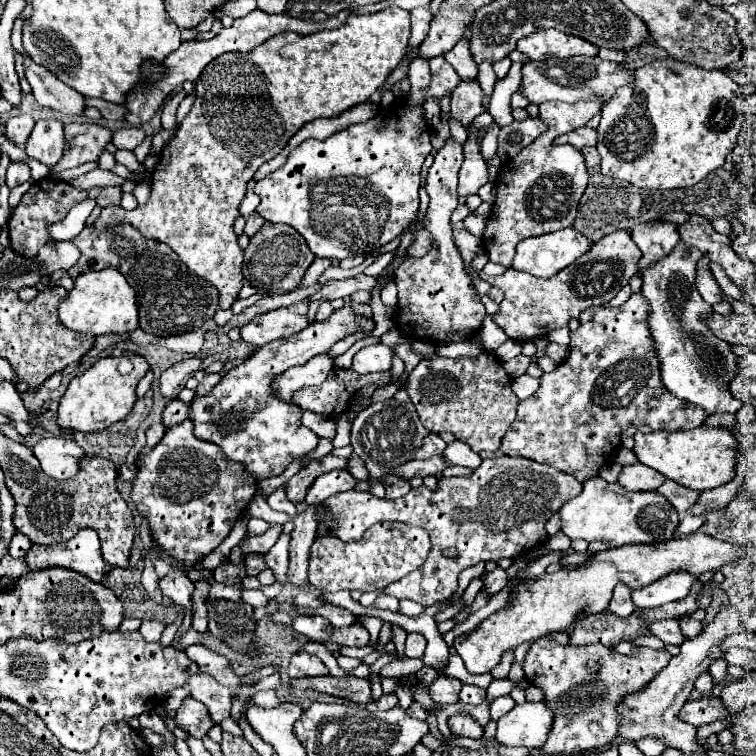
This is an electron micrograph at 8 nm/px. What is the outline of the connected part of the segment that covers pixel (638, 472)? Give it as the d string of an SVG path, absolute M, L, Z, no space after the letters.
M632 464L632 466L624 466L622 474L618 478L618 482L626 488L626 490L656 490L660 486L660 482L664 482L666 478L644 466L644 464Z

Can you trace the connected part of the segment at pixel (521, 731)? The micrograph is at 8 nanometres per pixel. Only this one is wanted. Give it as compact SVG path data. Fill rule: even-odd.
M544 702L516 704L498 720L496 740L506 746L540 748L552 728L552 712Z

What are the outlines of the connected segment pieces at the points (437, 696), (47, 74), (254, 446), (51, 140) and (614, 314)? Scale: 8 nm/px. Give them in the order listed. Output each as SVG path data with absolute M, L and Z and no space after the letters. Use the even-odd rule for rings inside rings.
M438 676L432 684L430 684L430 698L438 704L454 704L458 702L458 694L460 694L460 688L464 684L458 680L458 678L452 678L452 676Z
M22 52L26 78L32 86L32 94L40 106L60 110L64 114L82 114L84 96L60 82L50 70L44 70L40 64L32 62L32 56Z
M344 304L340 310L334 310L328 320L312 322L308 328L288 338L260 346L248 360L228 370L224 380L220 380L208 396L192 400L190 418L196 426L194 434L202 440L218 444L230 460L242 462L246 470L258 480L282 474L296 456L316 448L318 436L306 426L302 426L302 410L296 404L286 404L272 394L272 378L292 366L306 364L310 358L328 352L332 344L336 344L348 334L368 334L372 330L374 320L370 316L358 314L352 304Z
M38 120L26 142L26 154L52 166L64 154L64 146L64 124L58 120Z
M632 294L628 302L624 302L622 306L618 308L612 308L612 306L598 306L598 308L592 308L592 310L584 310L584 314L580 316L586 316L580 326L576 330L570 332L570 356L554 370L554 372L542 374L540 378L540 388L528 398L528 400L522 400L518 404L518 414L516 414L516 420L510 424L506 436L502 438L502 446L500 450L506 454L506 456L524 456L524 458L530 458L530 460L536 460L540 464L548 464L548 466L554 466L556 470L560 472L566 472L570 476L574 476L576 480L580 482L586 482L588 478L596 478L600 474L600 470L604 466L608 466L612 460L614 460L614 454L616 454L616 448L620 446L620 434L630 428L630 426L650 426L652 430L688 430L688 428L694 428L694 426L700 426L706 418L708 418L708 412L704 412L700 406L696 404L690 404L690 402L684 402L680 398L676 398L674 394L670 394L664 386L662 386L662 380L660 380L660 368L658 368L658 362L656 362L656 354L654 354L654 348L652 348L652 338L650 338L650 328L648 328L648 302L644 300L642 294ZM644 370L644 382L628 382L632 376L640 374Z

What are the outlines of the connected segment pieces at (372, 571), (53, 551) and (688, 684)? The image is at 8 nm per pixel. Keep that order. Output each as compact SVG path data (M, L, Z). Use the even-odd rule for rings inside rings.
M380 522L371 526L360 542L340 544L334 536L317 536L310 548L310 568L308 582L314 588L324 588L328 592L336 590L358 590L358 592L378 592L388 584L404 578L412 570L420 568L428 556L430 540L424 528L400 522ZM330 562L350 562L344 566Z
M92 528L80 530L68 542L52 546L32 544L26 554L26 562L30 570L62 566L76 570L94 582L106 580L106 564L104 558L100 558L100 542Z
M722 604L716 618L704 626L704 630L690 638L688 642L684 642L680 646L680 654L674 656L668 666L638 694L630 694L624 698L622 706L620 706L620 714L622 714L622 722L620 722L620 736L626 740L640 740L640 738L658 738L662 742L666 742L672 748L682 750L684 754L704 754L708 748L702 746L696 738L696 726L688 726L684 722L678 720L676 712L680 710L680 706L686 702L686 698L690 696L696 678L708 670L708 666L714 660L724 658L724 650L722 650L722 642L732 636L734 632L740 632L740 620L738 620L738 610L732 604Z

